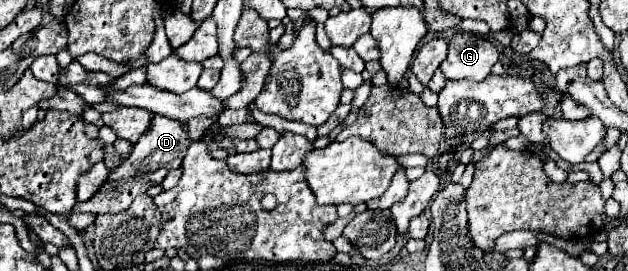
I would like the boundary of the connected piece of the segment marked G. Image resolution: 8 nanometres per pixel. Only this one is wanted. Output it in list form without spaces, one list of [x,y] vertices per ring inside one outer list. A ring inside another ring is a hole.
[[[455,32],[449,38],[449,54],[441,64],[447,80],[477,80],[483,82],[493,64],[499,60],[499,50],[485,38],[473,32]]]

